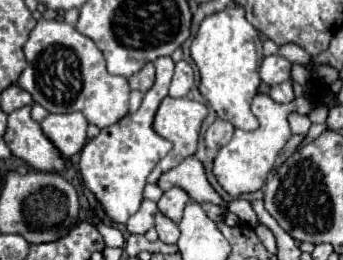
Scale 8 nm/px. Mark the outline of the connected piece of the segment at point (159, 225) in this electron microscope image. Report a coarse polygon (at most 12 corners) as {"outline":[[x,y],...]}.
{"outline":[[156,212],[156,230],[162,242],[178,242],[178,224]]}

